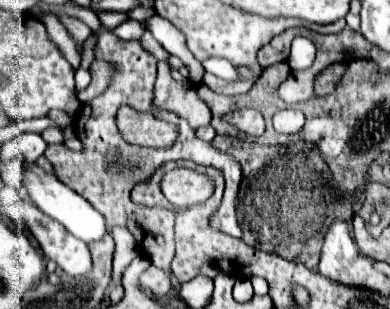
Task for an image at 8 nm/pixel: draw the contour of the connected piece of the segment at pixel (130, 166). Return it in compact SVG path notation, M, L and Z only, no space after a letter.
M106 31L100 33L100 37L98 37L98 53L100 53L100 59L110 61L116 67L116 73L114 73L114 79L112 79L112 85L108 87L108 91L104 91L100 97L90 101L90 115L82 113L82 109L80 109L80 113L74 121L74 133L82 141L82 151L70 151L66 147L48 145L44 155L50 159L50 163L54 167L54 175L62 183L66 183L70 189L74 189L78 195L82 195L86 201L90 201L104 215L108 229L112 229L112 227L130 229L139 249L148 255L152 265L156 265L170 277L170 273L172 273L170 263L175 255L173 229L176 213L174 211L167 212L164 208L136 205L130 199L130 191L134 189L136 183L150 179L152 173L168 161L190 159L196 165L210 165L210 167L218 169L226 181L222 203L220 203L218 211L210 217L210 227L214 231L220 231L220 233L226 233L232 237L240 237L240 225L236 221L234 199L236 199L236 191L238 191L238 185L242 179L242 169L232 157L216 151L210 143L200 141L196 137L196 133L188 127L188 123L184 123L184 119L180 119L168 111L160 111L160 109L154 109L154 117L160 121L170 121L172 125L178 127L178 137L172 143L172 147L152 149L152 147L140 147L140 145L126 143L116 127L118 107L128 105L138 111L148 111L152 107L152 87L154 87L154 79L156 79L154 55L148 53L140 41L124 41L124 39L116 37L114 33L106 33Z

